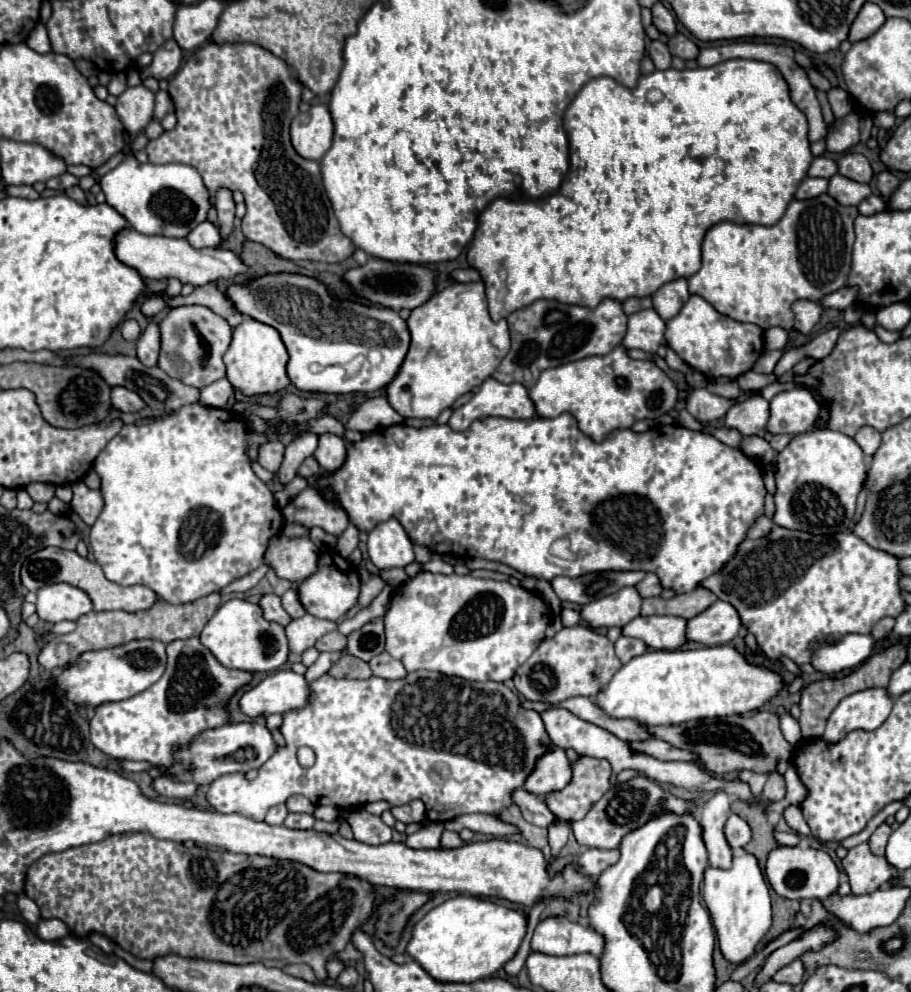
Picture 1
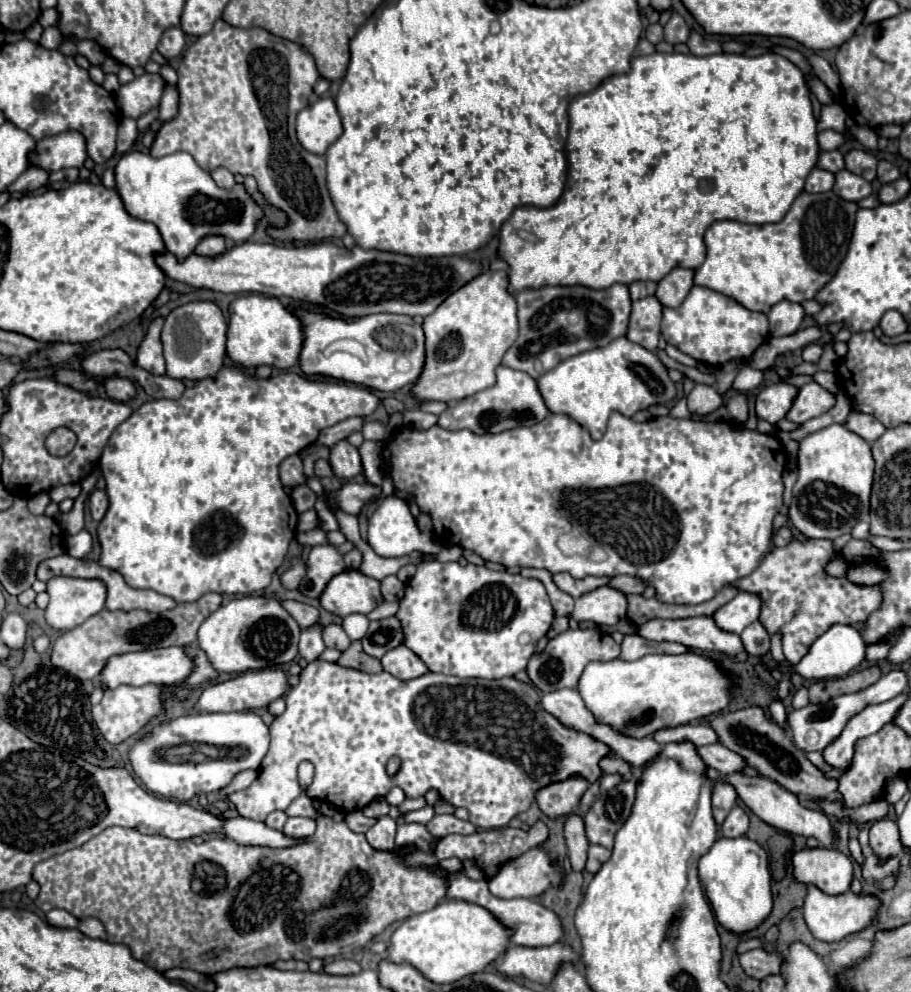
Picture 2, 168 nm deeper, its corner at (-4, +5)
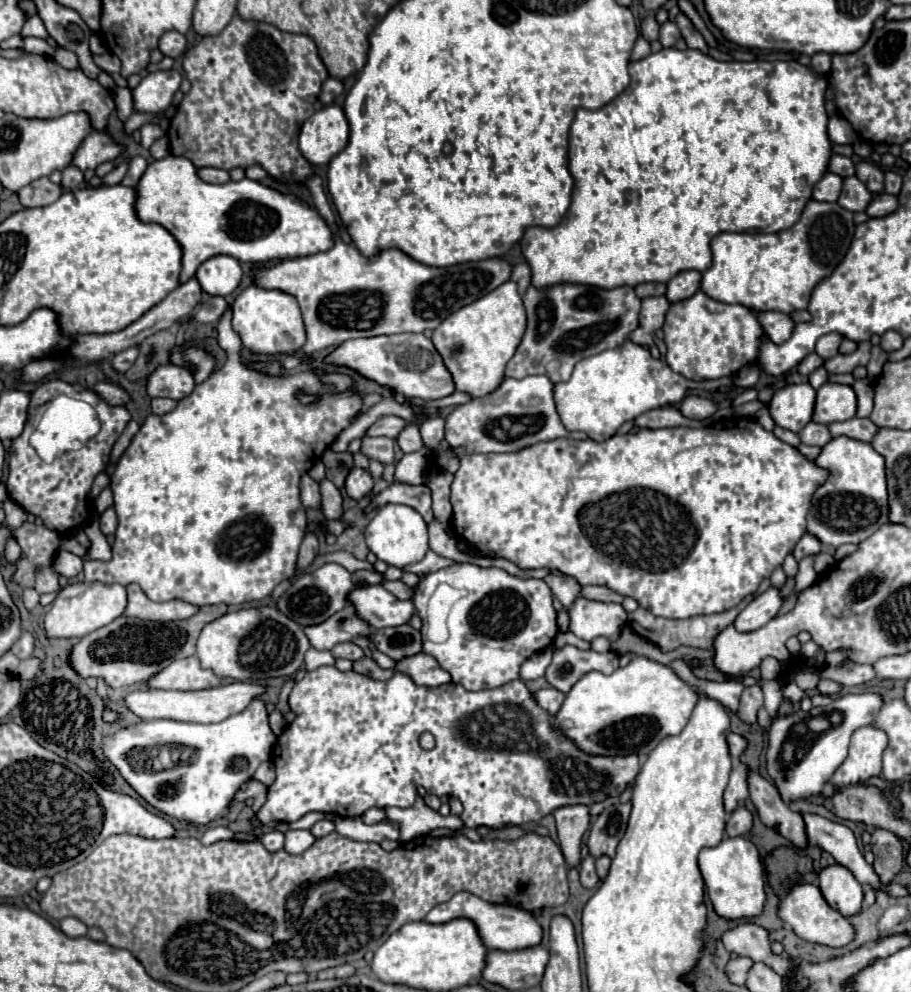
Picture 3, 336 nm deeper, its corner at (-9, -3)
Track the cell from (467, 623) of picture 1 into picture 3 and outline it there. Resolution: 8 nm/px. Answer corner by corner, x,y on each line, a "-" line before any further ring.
472,563
452,565
420,579
412,601
424,625
428,599
440,583
466,589
468,595
462,599
462,607
454,609
454,621
448,625
448,641
422,641
422,651
432,655
438,665
450,673
452,681
460,683
464,689
494,689
498,685
506,685
506,681
520,679
522,663
536,651
546,649
558,633
552,593
544,581
518,579
502,569
482,569

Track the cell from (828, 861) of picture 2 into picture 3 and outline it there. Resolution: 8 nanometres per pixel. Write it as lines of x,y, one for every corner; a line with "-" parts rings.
830,865
818,873
818,883
830,907
842,915
854,915
862,907
862,885
844,865

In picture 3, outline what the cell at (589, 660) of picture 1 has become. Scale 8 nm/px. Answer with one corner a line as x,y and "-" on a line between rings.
566,645
554,651
552,663
548,665
544,677
554,689
568,693
574,687
574,683
590,671
602,671
608,675
616,669
618,669
618,653
614,651
596,653
592,649
582,651
574,645

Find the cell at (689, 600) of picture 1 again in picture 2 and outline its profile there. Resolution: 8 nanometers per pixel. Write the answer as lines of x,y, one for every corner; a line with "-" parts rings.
725,587
717,593
717,597
701,605
665,605
657,599
643,599
641,595
629,595
627,617
637,627
647,623
649,619
687,619
687,617
699,617
699,615
711,617
719,607
729,603
737,593
739,593
737,587

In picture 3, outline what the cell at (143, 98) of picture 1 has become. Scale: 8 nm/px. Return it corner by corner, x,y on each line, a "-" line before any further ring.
174,69
148,73
132,91
134,109
140,113
154,113
156,117
160,117
162,111
170,107
172,97
180,87
180,81
182,75

